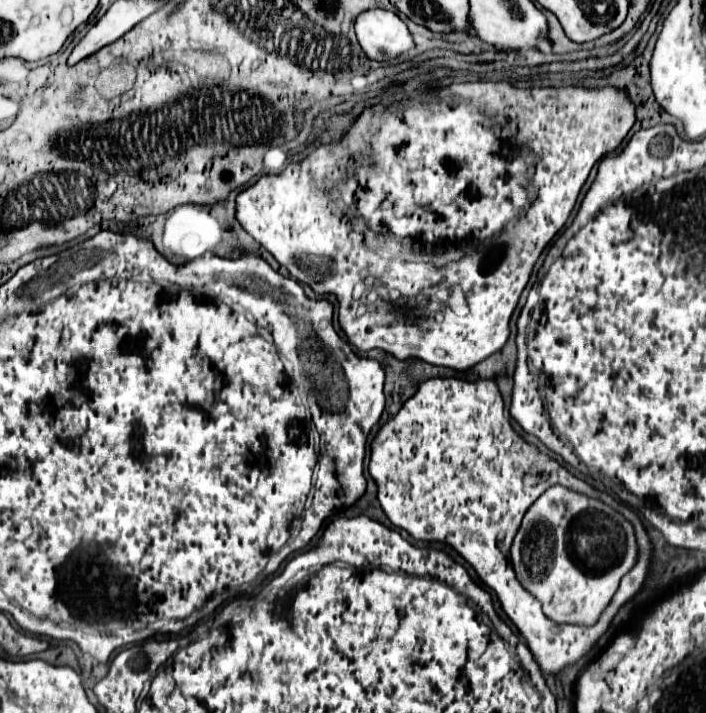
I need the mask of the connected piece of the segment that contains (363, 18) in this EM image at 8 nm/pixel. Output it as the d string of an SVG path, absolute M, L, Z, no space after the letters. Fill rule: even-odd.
M367 10L355 20L357 40L365 54L377 62L389 62L415 48L407 24L389 10Z

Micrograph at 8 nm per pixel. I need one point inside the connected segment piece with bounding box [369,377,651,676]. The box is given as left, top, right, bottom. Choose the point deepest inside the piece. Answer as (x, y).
(450, 468)

